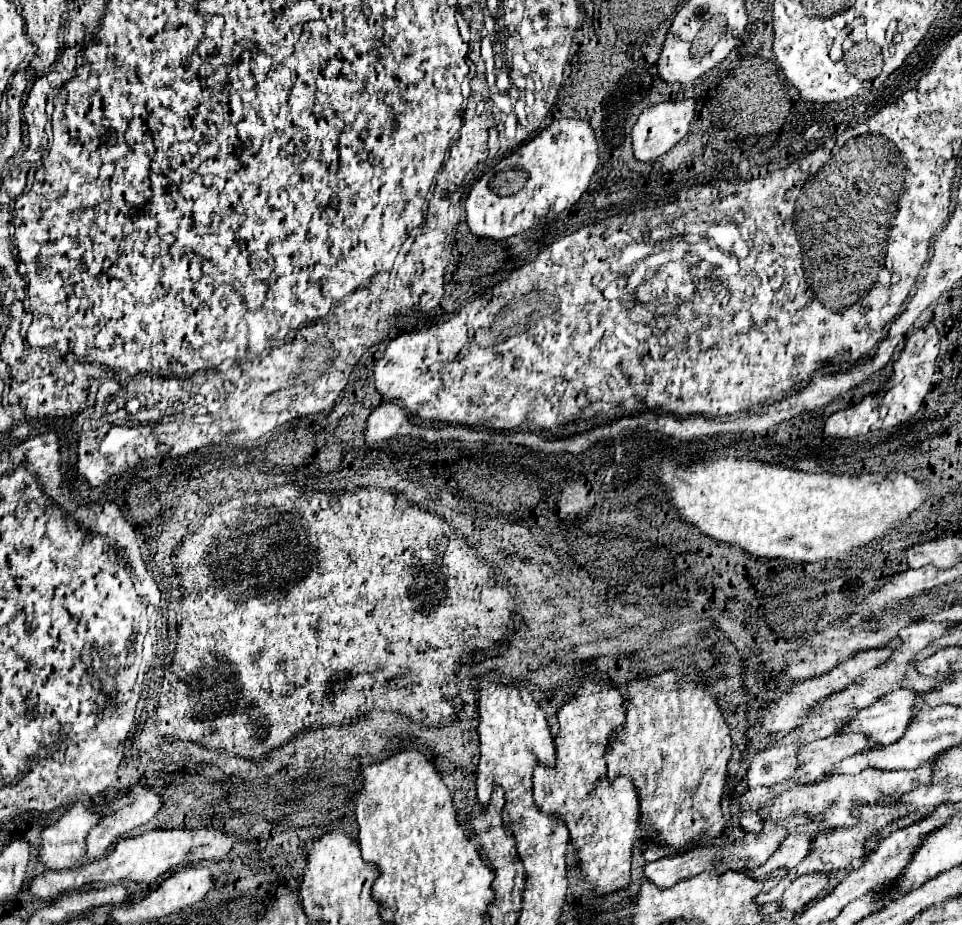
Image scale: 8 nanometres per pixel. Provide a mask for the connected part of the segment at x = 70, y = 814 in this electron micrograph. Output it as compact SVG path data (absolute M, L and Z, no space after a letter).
M74 804L64 816L40 832L38 862L48 870L72 868L84 856L84 840L100 816L92 814L84 804Z

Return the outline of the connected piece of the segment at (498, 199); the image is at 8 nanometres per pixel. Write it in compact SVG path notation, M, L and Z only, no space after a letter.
M564 118L552 122L536 138L518 146L516 152L498 162L474 184L466 200L472 234L504 240L532 228L548 214L556 218L562 210L574 206L588 190L598 164L598 144L586 120Z

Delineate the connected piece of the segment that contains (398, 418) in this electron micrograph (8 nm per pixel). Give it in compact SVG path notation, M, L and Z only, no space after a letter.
M394 402L380 404L366 422L366 442L374 444L386 438L392 438L396 434L414 434L414 428L420 424L414 424L412 418L404 412L402 406Z

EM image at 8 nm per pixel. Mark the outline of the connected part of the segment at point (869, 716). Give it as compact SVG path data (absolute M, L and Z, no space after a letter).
M904 688L880 696L872 706L858 710L858 714L850 718L836 734L854 732L862 734L872 746L888 746L904 734L908 720L916 714L912 700L916 700L916 694Z

